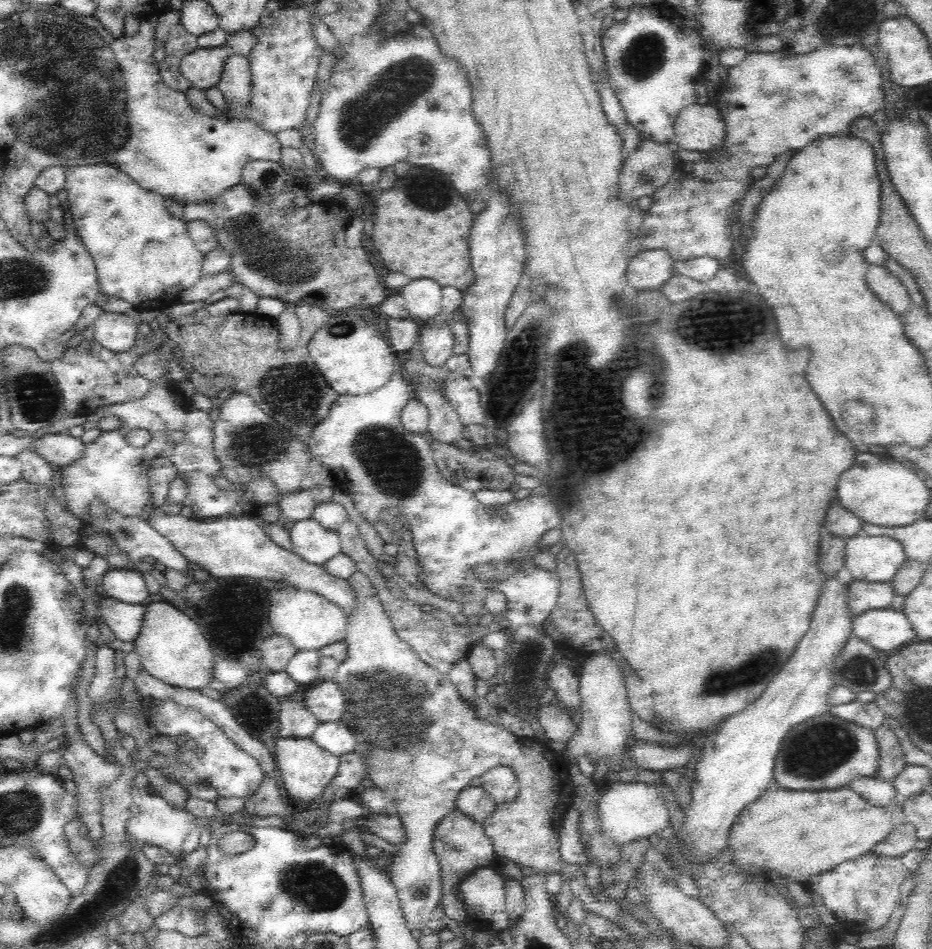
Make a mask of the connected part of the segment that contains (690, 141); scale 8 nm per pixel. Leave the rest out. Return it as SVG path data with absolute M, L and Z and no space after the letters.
M692 102L682 108L674 120L673 142L679 149L708 152L724 142L724 119L714 102L710 104Z

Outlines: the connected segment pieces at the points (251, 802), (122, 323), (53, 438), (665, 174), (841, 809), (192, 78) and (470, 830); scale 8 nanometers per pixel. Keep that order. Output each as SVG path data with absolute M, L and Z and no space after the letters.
M265 776L254 796L245 800L243 811L247 816L254 816L254 818L264 819L270 816L290 818L294 812L290 812L287 803L283 802L281 791L274 777Z
M104 311L92 324L93 339L104 349L122 353L134 347L139 323L130 316Z
M47 433L43 437L35 438L36 445L31 446L38 455L42 456L46 463L66 468L74 464L86 448L80 437L74 437L66 433Z
M643 139L640 145L632 150L623 160L620 168L620 178L618 178L618 187L620 187L620 197L631 203L635 203L638 198L644 196L651 197L660 186L673 176L674 170L680 159L675 151L667 143L654 142L653 140Z
M769 786L754 803L748 804L737 817L730 832L728 849L739 872L751 874L755 870L774 871L780 875L780 882L785 879L808 880L822 872L833 870L846 862L858 859L882 841L894 829L898 822L891 808L873 806L859 796L852 788L836 788L832 792L792 792L784 788Z
M227 46L216 48L196 47L186 53L180 61L180 70L194 88L208 90L218 84L224 60L228 58L231 48Z
M455 809L442 818L442 822L434 832L433 851L441 867L441 908L445 916L456 920L461 925L466 921L467 912L466 905L462 904L462 899L458 897L458 884L478 868L488 867L496 856L493 844L485 834L485 829L484 824L475 822Z

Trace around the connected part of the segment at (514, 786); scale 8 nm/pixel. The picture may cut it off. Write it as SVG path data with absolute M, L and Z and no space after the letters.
M497 766L482 773L481 787L490 794L496 805L511 803L519 794L516 773L509 766Z

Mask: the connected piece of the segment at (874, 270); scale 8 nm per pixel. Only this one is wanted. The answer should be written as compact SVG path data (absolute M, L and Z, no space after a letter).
M868 264L865 275L868 289L872 290L892 311L895 311L899 316L908 311L911 302L910 295L901 280L894 276L884 264L880 266Z

